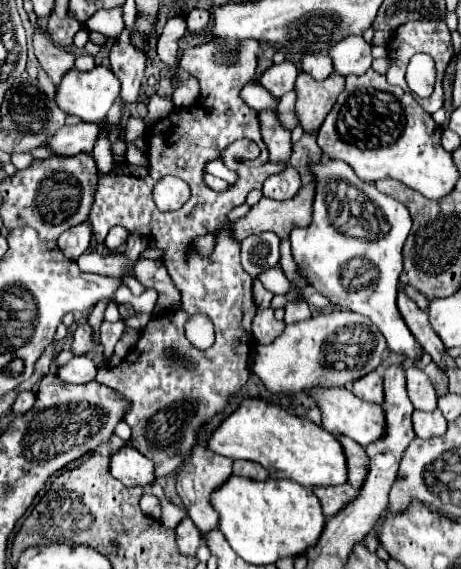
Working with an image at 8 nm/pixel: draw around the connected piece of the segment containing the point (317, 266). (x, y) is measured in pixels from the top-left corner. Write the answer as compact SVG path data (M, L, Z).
M322 158L320 162L308 162L308 168L316 182L312 222L306 228L294 228L290 232L292 256L300 266L300 272L304 274L304 278L310 282L312 288L316 288L322 296L330 298L338 308L346 308L362 316L368 316L372 324L378 326L378 330L384 334L388 348L392 352L404 354L406 358L416 358L420 346L416 344L416 338L408 330L396 306L398 276L402 272L402 246L412 228L408 208L398 200L394 200L392 196L382 194L374 184L360 180L354 174L354 170L342 160Z

